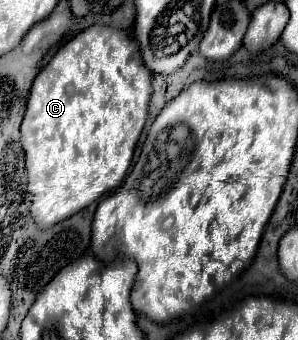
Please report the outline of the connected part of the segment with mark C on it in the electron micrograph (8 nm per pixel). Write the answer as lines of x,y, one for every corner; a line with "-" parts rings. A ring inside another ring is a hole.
93,25
75,35
39,71
21,123
21,147
25,151
29,187
35,187
35,195
43,197
39,199
39,205
31,209
31,217
41,229
73,217
101,195
123,183
135,145
147,121
147,107
153,91
151,81
153,73
143,65
135,39
127,31
107,25

